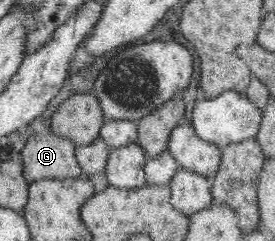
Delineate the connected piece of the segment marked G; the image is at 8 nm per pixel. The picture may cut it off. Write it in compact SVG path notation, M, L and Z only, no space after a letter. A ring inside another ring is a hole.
M53 133L31 134L24 145L22 172L28 182L38 178L82 177L82 169L75 155L77 144Z

